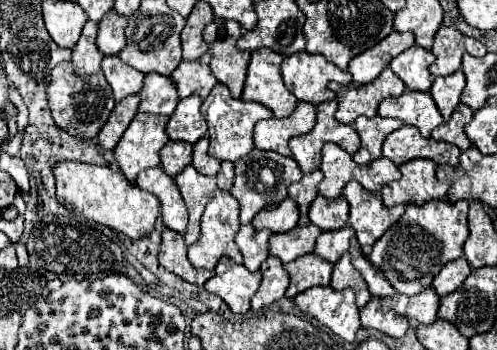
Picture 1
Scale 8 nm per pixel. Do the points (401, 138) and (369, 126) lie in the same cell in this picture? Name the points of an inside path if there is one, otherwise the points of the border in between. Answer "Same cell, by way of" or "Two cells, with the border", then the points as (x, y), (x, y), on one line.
Two cells, with the border (383, 156), (382, 147), (386, 137), (405, 124)

